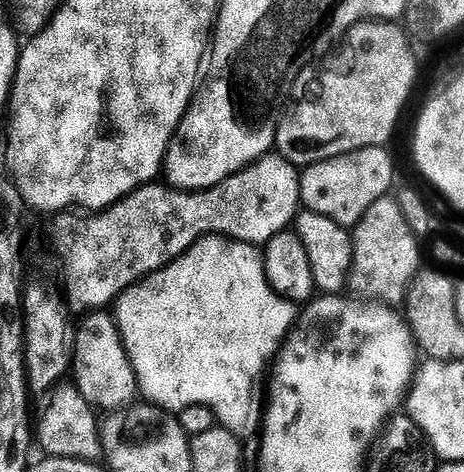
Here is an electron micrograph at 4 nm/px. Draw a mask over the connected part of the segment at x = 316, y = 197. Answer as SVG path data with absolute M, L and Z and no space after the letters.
M386 147L359 148L355 152L342 152L339 156L329 156L326 160L319 160L315 164L308 164L302 169L299 177L299 199L302 207L309 212L316 212L330 220L344 226L358 224L362 216L367 213L373 202L384 199L395 180L395 164L387 153Z

